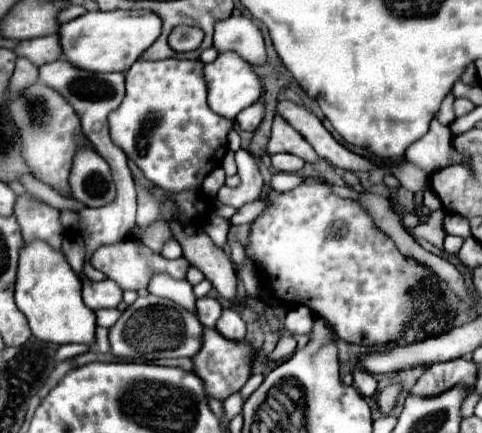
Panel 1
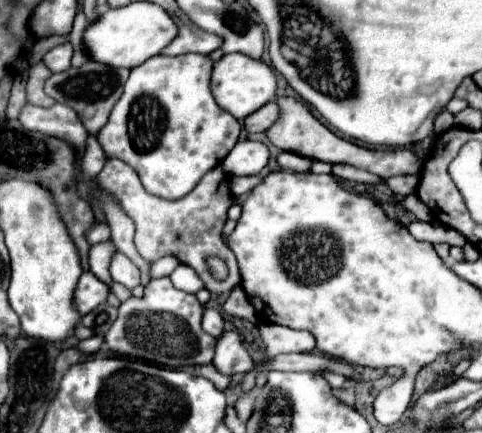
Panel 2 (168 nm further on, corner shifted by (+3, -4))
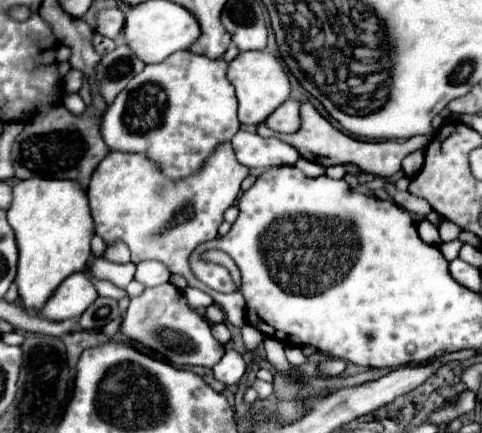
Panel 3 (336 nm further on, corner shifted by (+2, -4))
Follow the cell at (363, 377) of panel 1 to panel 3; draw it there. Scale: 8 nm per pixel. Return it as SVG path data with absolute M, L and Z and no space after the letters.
M227 348L225 356L213 366L213 372L215 372L215 378L217 378L219 382L223 382L225 386L239 384L241 376L245 374L243 356L241 356L239 352L235 352L233 348Z

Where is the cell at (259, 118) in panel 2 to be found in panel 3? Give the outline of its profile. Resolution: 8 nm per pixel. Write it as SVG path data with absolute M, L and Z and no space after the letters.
M287 100L265 120L265 124L275 132L289 132L289 134L297 132L301 128L299 108L301 108L301 102Z

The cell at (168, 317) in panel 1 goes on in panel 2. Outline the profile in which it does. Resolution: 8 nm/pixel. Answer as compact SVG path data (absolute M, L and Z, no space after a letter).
M156 278L144 288L142 298L128 298L118 308L118 318L104 334L104 344L110 352L120 356L134 356L158 366L194 366L210 364L214 358L216 338L206 334L200 326L204 306L194 294L172 286L170 278Z

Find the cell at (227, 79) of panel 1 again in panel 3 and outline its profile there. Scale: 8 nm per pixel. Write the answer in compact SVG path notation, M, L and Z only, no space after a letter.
M253 50L253 52L241 52L231 64L229 64L229 72L227 72L231 84L235 86L237 92L237 102L239 102L239 122L241 124L261 124L265 122L265 118L279 108L291 92L291 84L289 84L289 76L285 74L283 66L279 64L279 60L269 54L267 50Z

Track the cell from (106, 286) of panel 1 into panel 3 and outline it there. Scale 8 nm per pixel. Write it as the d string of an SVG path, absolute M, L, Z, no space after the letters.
M75 272L61 282L49 302L45 302L45 306L39 310L39 316L57 322L71 316L81 316L95 302L95 298L97 290L93 282L83 272Z

